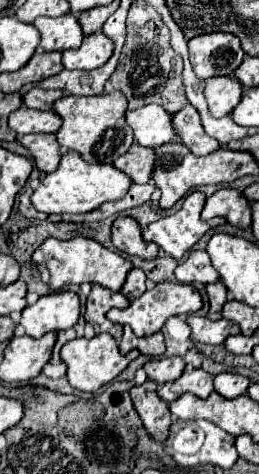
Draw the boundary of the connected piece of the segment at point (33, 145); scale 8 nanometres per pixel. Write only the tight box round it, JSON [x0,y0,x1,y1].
[18,135,62,173]

